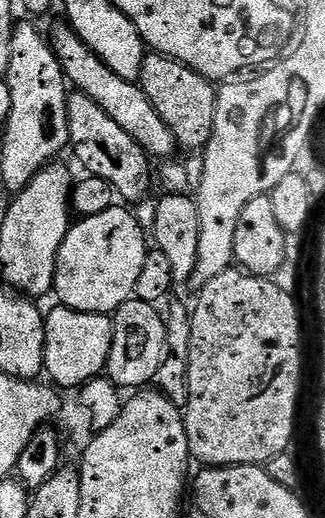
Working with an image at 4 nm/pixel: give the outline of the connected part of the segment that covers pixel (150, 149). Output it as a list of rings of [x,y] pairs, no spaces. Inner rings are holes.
[[[61,27],[54,30],[50,33],[50,44],[60,60],[69,86],[94,99],[94,103],[98,103],[98,107],[102,107],[102,111],[106,111],[106,115],[110,115],[110,119],[114,119],[114,123],[118,123],[118,127],[122,127],[122,131],[126,131],[126,135],[130,135],[134,143],[144,148],[149,158],[168,159],[175,154],[172,152],[177,152],[178,146],[170,127],[166,127],[158,111],[154,111],[150,99],[146,99],[137,82],[114,75],[114,71],[110,71],[110,67],[106,67],[102,59],[98,59],[98,55],[94,55],[94,51],[90,51],[90,47],[82,43],[82,39],[78,39],[73,29]]]

